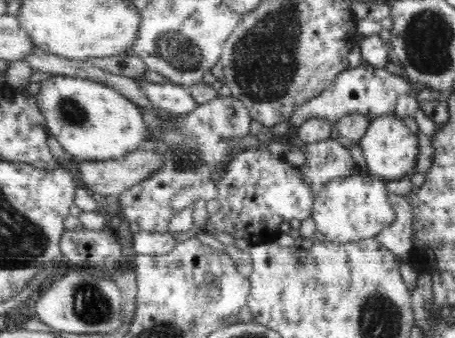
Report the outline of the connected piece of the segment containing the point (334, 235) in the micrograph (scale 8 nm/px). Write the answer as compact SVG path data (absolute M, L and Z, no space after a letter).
M356 174L330 180L314 199L311 216L327 240L343 244L376 237L386 225L395 221L396 213L389 203L384 181L372 175Z

